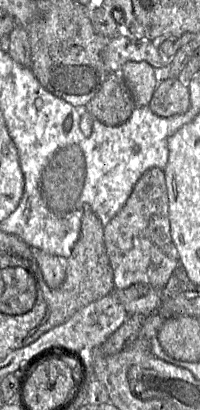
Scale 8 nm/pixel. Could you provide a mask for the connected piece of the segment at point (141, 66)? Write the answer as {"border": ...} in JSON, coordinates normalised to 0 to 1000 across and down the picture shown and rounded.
{"border":[[[635,151],[595,176],[680,261],[735,259],[780,215],[770,166],[735,151]]]}

